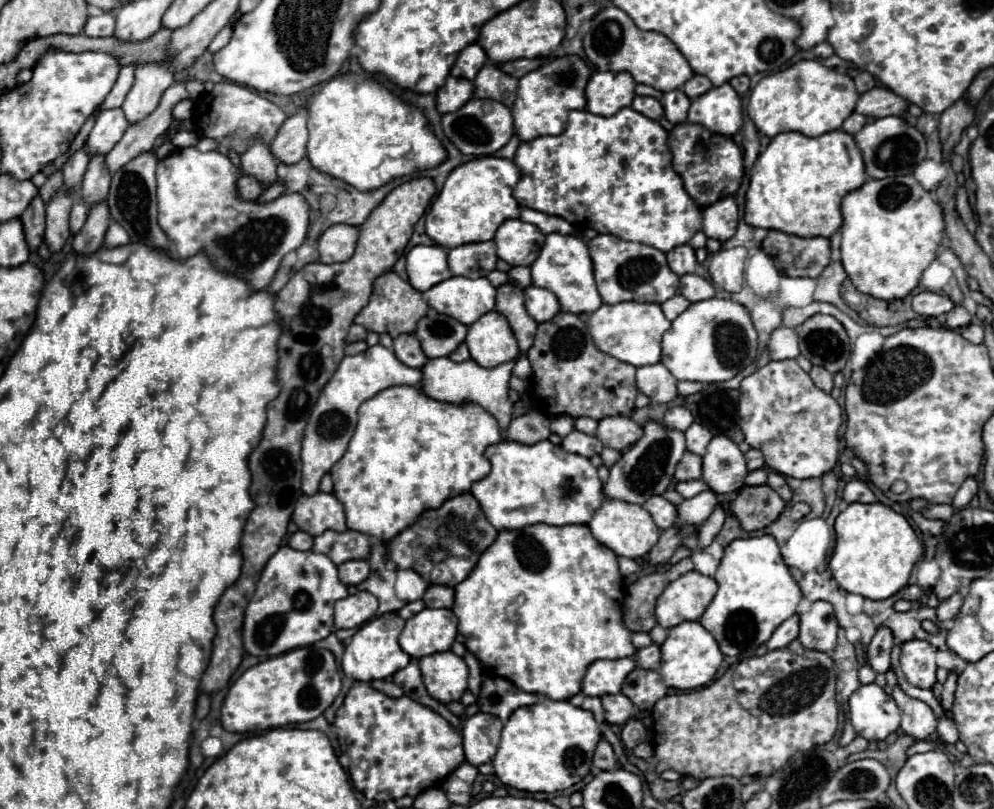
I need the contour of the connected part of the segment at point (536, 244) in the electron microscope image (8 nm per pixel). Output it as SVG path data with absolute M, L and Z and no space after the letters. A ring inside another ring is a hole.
M506 220L496 236L496 248L498 248L498 258L508 262L510 266L530 266L544 244L544 234L528 222L522 220Z

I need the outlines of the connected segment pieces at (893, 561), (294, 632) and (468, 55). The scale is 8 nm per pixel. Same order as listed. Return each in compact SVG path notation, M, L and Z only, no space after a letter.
M880 502L850 504L836 518L834 530L836 546L828 564L832 578L842 590L860 594L870 600L886 600L904 588L914 564L922 556L922 544L908 520Z
M282 546L264 566L256 592L246 608L242 628L246 652L258 658L272 658L324 640L334 630L334 604L346 596L348 590L338 580L338 570L326 554Z
M470 44L470 46L466 46L458 54L458 58L456 58L450 74L456 76L456 78L468 78L468 80L472 80L484 64L486 64L484 50L478 44Z

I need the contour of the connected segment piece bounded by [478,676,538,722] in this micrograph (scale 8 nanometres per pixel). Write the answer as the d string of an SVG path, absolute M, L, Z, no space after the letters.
M500 676L486 678L482 684L482 692L478 694L480 710L498 716L502 722L506 722L516 708L532 706L534 702L538 702L536 694L522 692L510 680Z

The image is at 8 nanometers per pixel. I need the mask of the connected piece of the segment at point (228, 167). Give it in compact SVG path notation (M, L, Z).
M178 148L176 152L172 152L170 156L166 156L164 160L158 162L156 166L156 180L158 180L158 192L156 192L156 198L158 198L158 224L160 228L166 232L166 236L170 238L170 248L172 248L172 254L174 258L178 260L186 260L186 258L192 258L194 254L206 254L210 258L210 264L216 268L216 270L222 270L222 272L228 272L228 274L234 274L238 278L242 278L248 286L250 286L250 292L258 292L258 290L266 290L270 280L274 278L276 270L278 270L278 264L280 260L296 250L304 240L306 240L306 230L308 230L308 202L300 196L300 194L284 194L280 198L276 198L274 202L270 204L256 204L256 202L242 202L236 198L236 180L240 178L238 174L238 168L230 162L228 156L220 154L220 152L198 152L196 148Z

